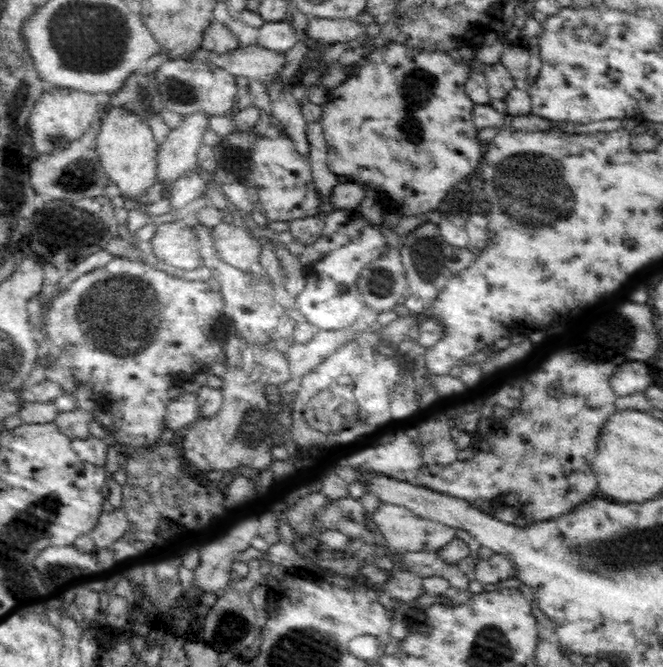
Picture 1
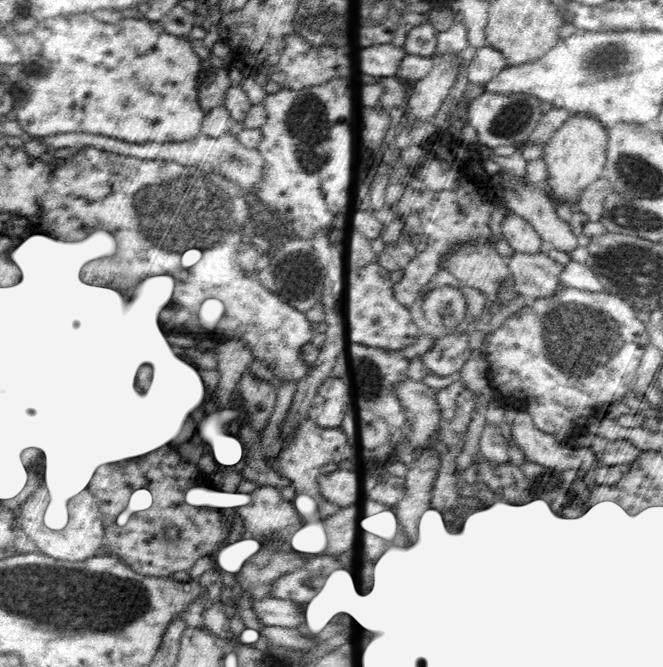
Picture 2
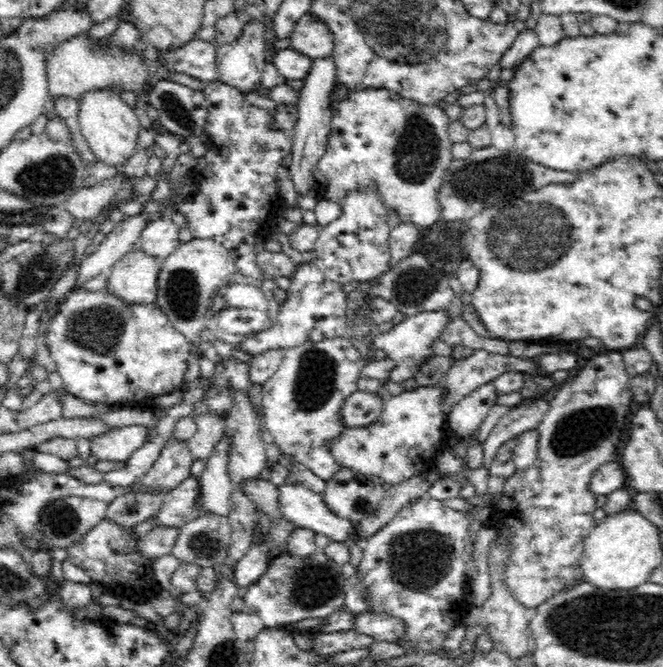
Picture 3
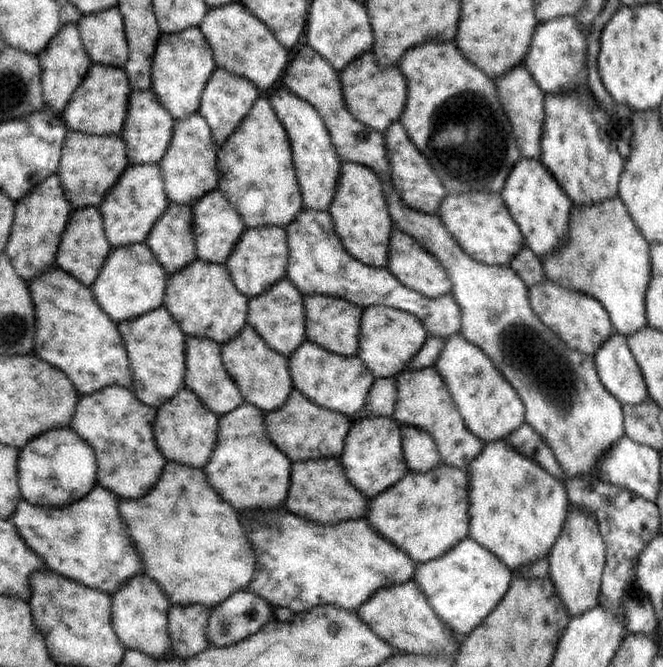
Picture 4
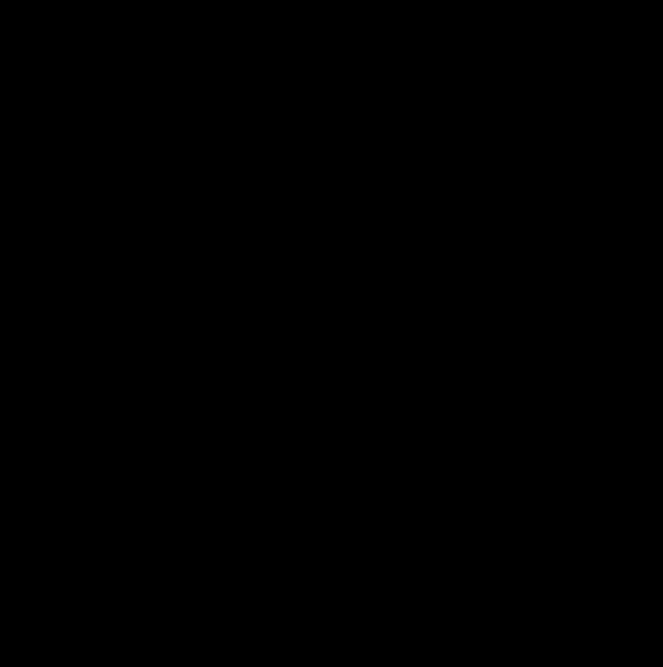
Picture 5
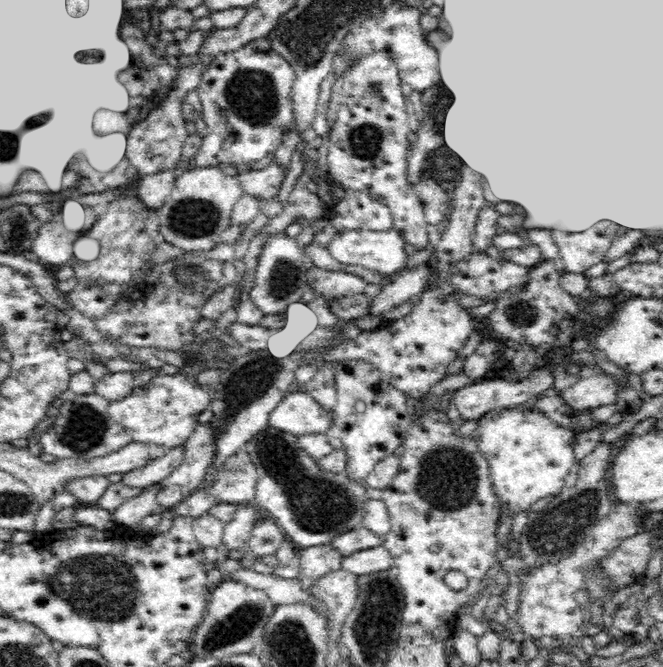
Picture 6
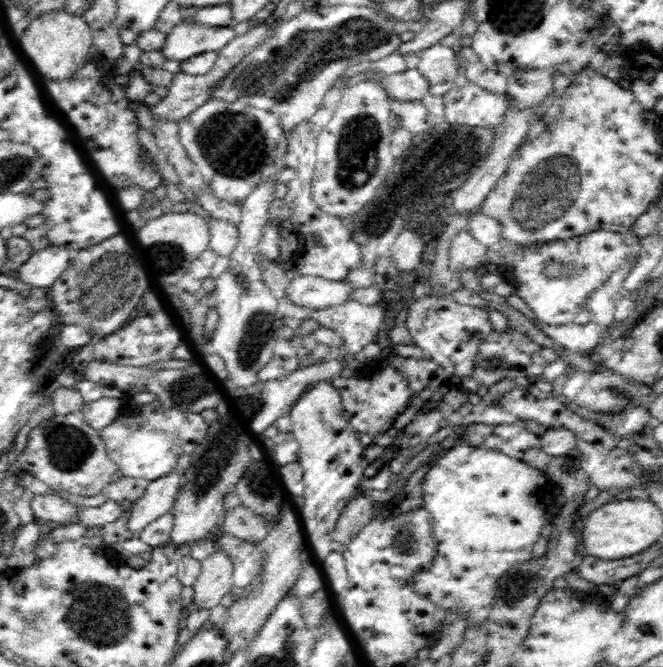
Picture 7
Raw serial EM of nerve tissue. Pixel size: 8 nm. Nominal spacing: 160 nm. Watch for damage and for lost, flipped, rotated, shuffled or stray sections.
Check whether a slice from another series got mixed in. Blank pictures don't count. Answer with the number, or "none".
4

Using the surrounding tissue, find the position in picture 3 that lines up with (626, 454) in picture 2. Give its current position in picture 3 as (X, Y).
(51, 447)

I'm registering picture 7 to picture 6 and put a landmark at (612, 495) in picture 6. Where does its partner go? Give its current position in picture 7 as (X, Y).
(585, 547)

